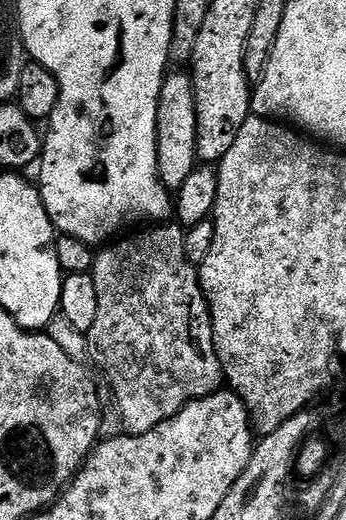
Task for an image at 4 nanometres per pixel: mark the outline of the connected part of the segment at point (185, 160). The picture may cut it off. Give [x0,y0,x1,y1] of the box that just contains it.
[157,70,198,190]

